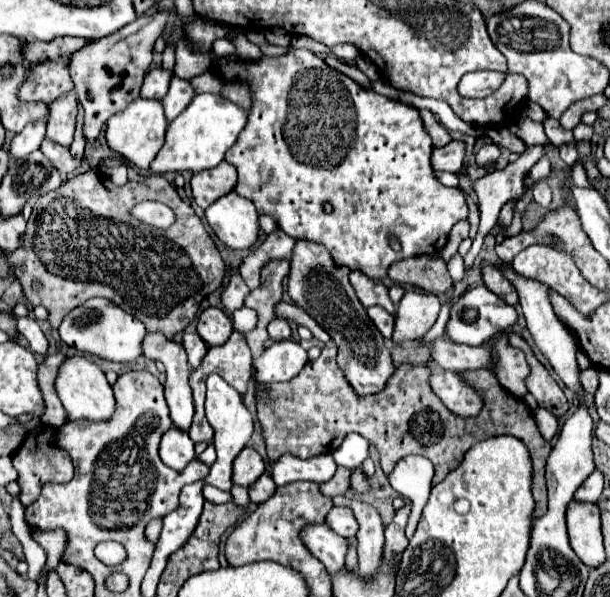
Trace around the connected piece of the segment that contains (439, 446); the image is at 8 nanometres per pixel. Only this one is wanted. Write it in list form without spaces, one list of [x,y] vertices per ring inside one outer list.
[[[327,343],[321,355],[315,361],[309,361],[295,379],[265,385],[271,393],[271,401],[257,403],[257,419],[263,427],[267,455],[271,461],[277,461],[283,453],[291,453],[301,459],[333,453],[345,435],[355,431],[377,445],[385,473],[391,473],[397,461],[407,455],[423,455],[433,461],[435,483],[439,483],[461,463],[467,449],[479,439],[493,435],[515,435],[527,443],[535,467],[535,517],[541,517],[547,511],[545,463],[551,453],[551,443],[539,433],[533,413],[527,409],[523,399],[509,395],[491,371],[475,369],[459,373],[463,381],[475,387],[477,395],[483,399],[483,409],[477,417],[459,417],[451,413],[431,391],[429,377],[433,375],[433,363],[401,365],[391,375],[385,391],[379,395],[359,397],[355,391],[351,391],[351,385],[335,363],[335,353],[335,345]]]

